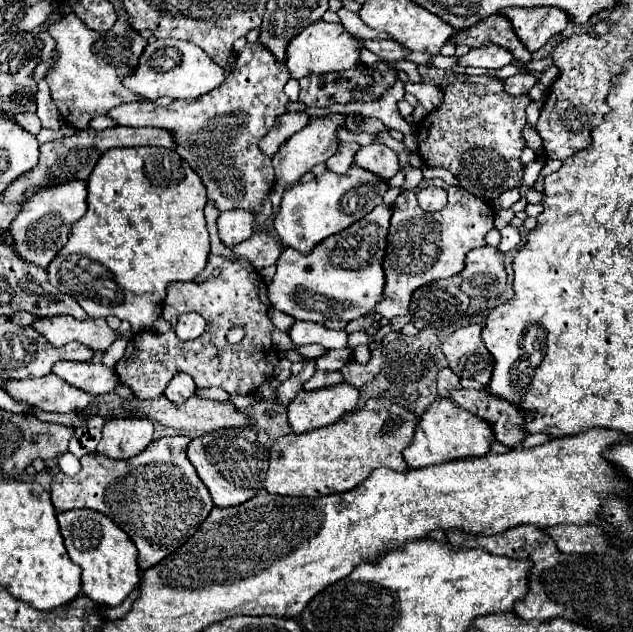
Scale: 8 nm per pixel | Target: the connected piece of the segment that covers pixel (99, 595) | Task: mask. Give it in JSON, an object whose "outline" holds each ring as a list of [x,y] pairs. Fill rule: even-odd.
{"outline":[[[90,508],[58,512],[58,520],[72,562],[82,566],[82,592],[98,604],[122,604],[122,600],[140,584],[138,550],[128,538],[128,534],[124,534],[124,530],[120,530],[116,524],[112,524],[110,518]]]}

